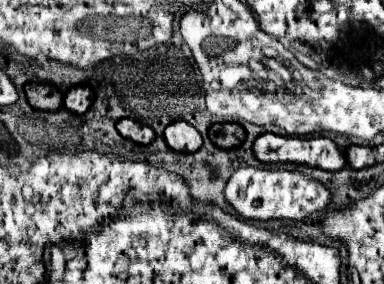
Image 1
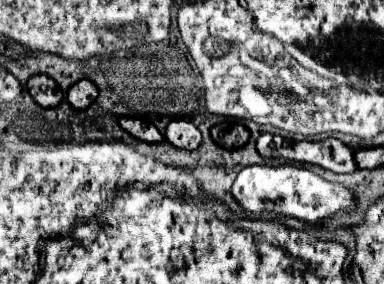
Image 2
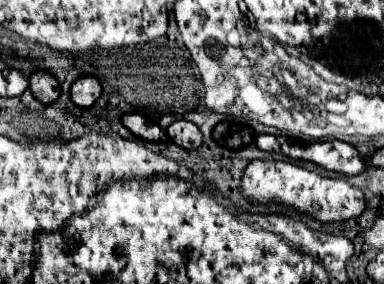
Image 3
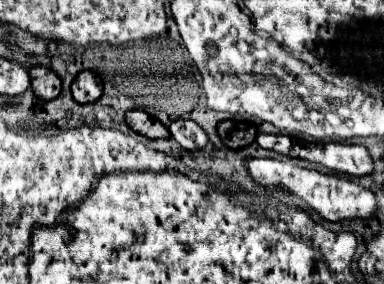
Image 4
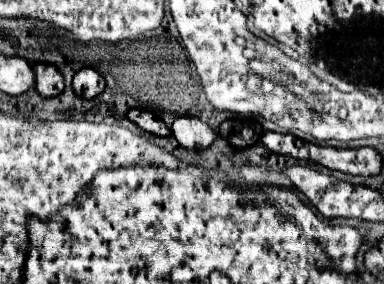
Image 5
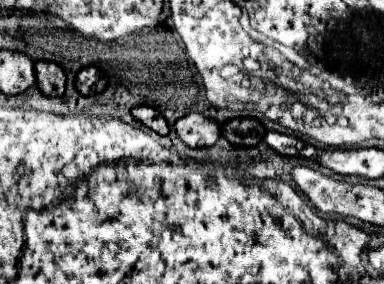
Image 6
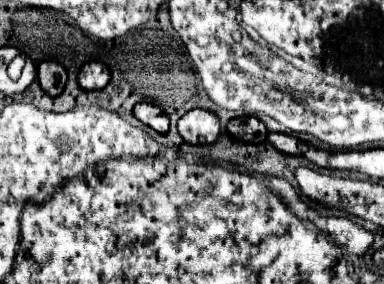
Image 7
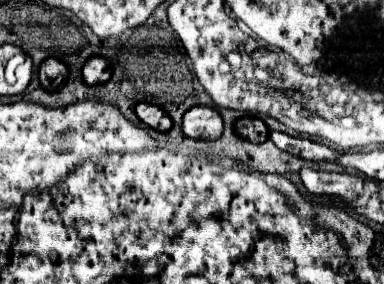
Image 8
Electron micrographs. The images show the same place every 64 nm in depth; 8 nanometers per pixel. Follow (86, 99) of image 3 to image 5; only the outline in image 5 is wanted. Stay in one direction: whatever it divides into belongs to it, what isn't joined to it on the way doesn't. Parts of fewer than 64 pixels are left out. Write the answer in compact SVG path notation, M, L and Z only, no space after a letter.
M82 68L74 76L74 90L82 98L96 98L98 94L102 94L104 86L106 86L104 78L94 68Z

